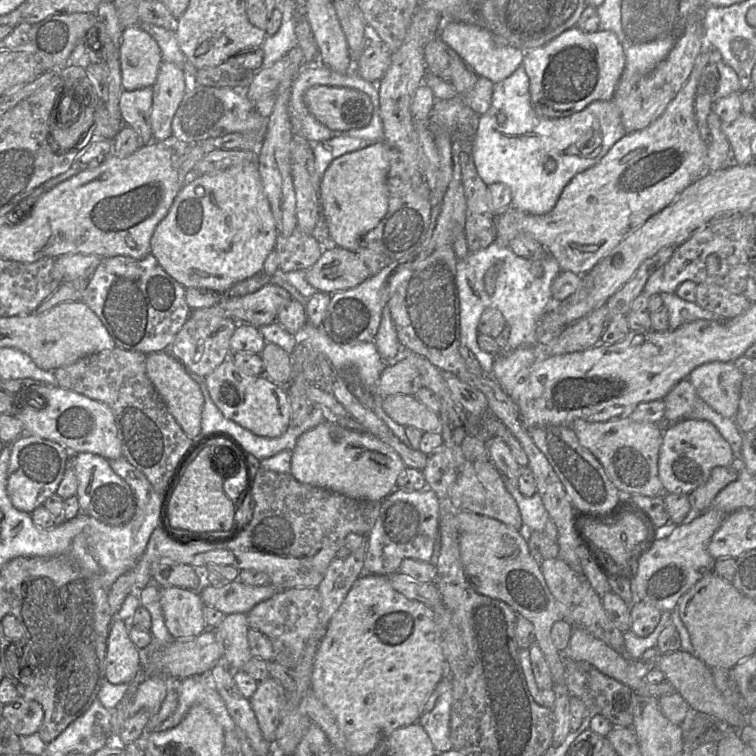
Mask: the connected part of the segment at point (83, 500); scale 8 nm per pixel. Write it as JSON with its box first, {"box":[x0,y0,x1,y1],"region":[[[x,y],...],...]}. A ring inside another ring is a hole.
{"box":[73,453,135,526],"region":[[[93,453],[73,454],[74,468],[78,480],[76,497],[80,512],[113,526],[127,523],[135,514],[135,497],[128,486],[110,467],[109,461]]]}

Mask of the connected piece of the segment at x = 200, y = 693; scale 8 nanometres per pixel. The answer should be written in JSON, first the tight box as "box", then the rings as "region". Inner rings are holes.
{"box":[157,675,236,732],"region":[[[196,675],[181,681],[171,681],[172,686],[178,693],[178,706],[157,728],[159,731],[177,726],[187,711],[196,704],[201,704],[207,708],[225,732],[236,730],[236,724],[230,716],[222,696],[213,686],[208,675]]]}

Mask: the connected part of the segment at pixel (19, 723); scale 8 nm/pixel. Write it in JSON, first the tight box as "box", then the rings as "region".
{"box":[2,696,44,736],"region":[[[18,696],[13,702],[2,706],[2,717],[18,736],[25,736],[38,732],[44,712],[38,702]]]}

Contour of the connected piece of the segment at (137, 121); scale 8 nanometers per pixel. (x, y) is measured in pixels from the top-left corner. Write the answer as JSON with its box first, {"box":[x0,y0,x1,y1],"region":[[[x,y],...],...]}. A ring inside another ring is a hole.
{"box":[119,87,153,144],"region":[[[152,87],[134,91],[122,90],[119,99],[121,119],[133,128],[143,139],[144,144],[153,141],[151,129]]]}

